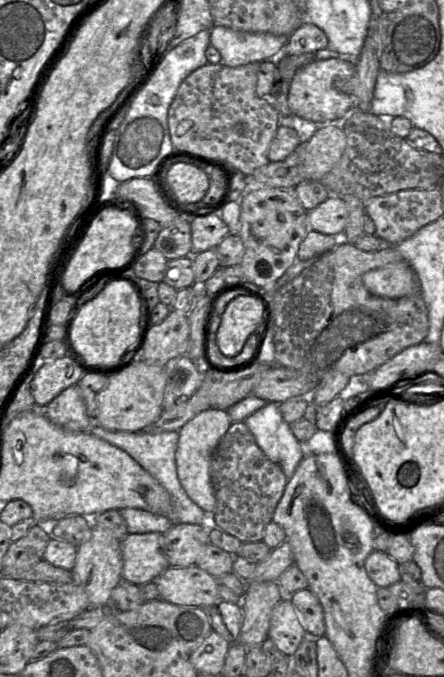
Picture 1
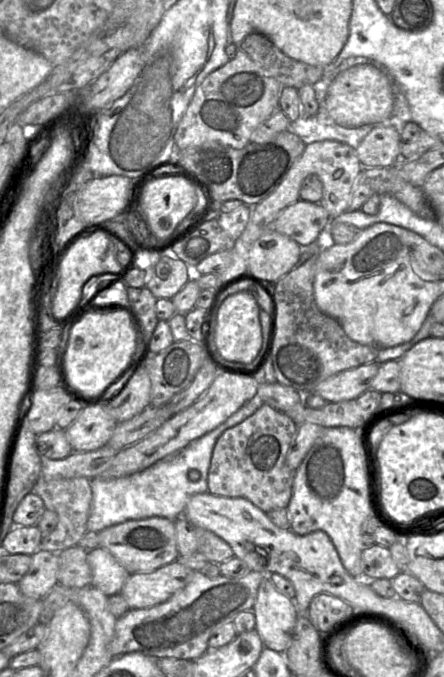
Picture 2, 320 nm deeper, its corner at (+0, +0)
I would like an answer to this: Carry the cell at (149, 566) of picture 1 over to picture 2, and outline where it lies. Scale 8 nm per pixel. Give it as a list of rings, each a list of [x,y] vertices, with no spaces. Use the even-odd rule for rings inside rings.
[[[102,547],[88,551],[87,562],[92,571],[92,586],[106,596],[119,594],[131,575],[106,549]]]

